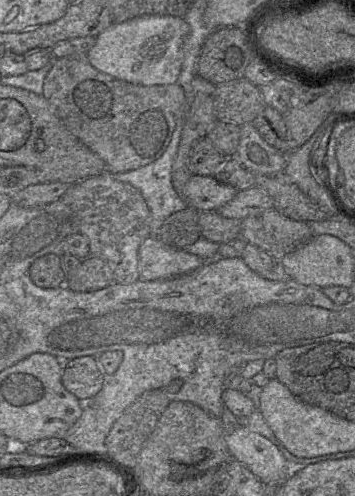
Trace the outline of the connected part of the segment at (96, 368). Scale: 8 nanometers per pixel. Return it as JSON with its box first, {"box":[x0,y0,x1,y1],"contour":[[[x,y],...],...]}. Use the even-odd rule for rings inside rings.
{"box":[62,356,105,402],"contour":[[[83,356],[68,362],[62,375],[62,384],[84,402],[102,389],[105,376],[97,357]]]}

